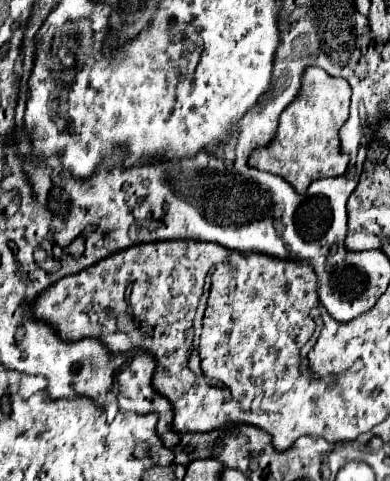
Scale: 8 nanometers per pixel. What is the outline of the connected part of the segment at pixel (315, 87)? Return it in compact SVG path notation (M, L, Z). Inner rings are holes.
M310 66L302 74L302 86L294 102L280 114L276 136L264 148L256 148L248 166L284 178L298 194L314 180L334 178L346 172L350 156L340 150L340 128L350 112L350 84L344 78L332 78L322 68Z

